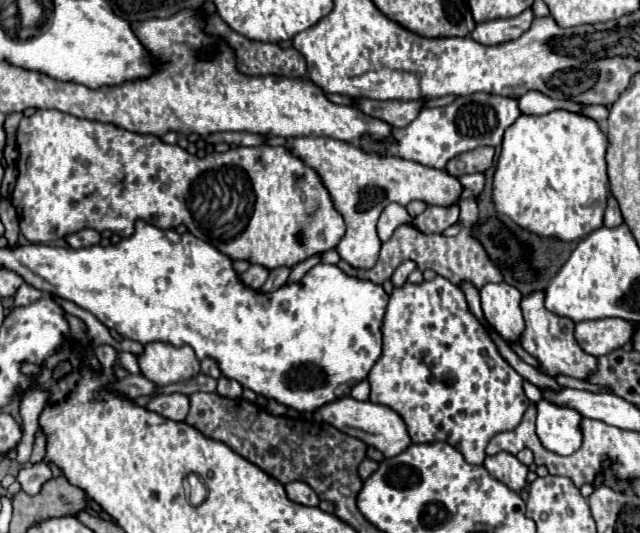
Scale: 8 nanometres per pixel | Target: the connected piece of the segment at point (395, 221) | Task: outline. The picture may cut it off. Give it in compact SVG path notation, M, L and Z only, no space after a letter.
M389 204L381 212L379 222L377 222L377 232L380 240L382 242L389 240L399 224L403 224L403 222L411 222L411 216L407 214L407 210L399 204Z

